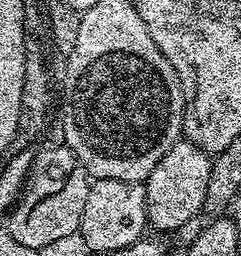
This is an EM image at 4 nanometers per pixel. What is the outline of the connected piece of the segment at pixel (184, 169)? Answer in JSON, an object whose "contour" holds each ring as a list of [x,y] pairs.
{"contour":[[[182,138],[178,140],[163,158],[159,158],[159,166],[151,170],[151,174],[144,180],[147,194],[147,221],[161,232],[173,234],[183,222],[202,215],[207,198],[207,180],[211,178],[213,165],[210,153],[189,143]]]}

